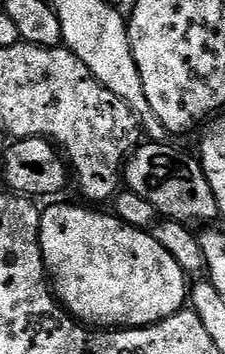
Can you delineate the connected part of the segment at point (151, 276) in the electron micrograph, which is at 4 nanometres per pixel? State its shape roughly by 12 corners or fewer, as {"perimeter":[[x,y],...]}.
{"perimeter":[[45,206],[41,259],[93,328],[187,302],[175,256],[112,213]]}

